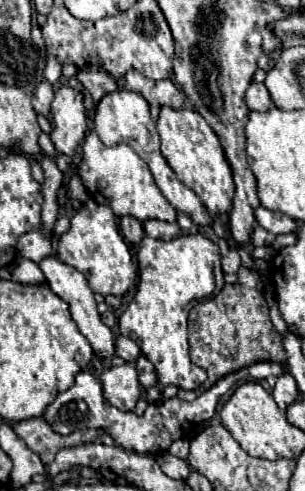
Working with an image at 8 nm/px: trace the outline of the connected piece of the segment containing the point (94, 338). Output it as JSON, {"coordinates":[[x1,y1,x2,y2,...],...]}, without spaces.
{"coordinates":[[45,257,41,263,39,263,51,291,55,295,59,295,65,303,69,303,69,311,73,315,73,321,77,323,79,331,87,337,87,341,91,343,93,351,101,357,111,357,115,351,113,351,113,333,107,325,103,325,99,313,97,313,97,303,93,299,93,291,91,287,87,285,87,279,83,277,83,273,79,273,77,269,71,269,71,265,63,265,63,261,59,261,59,257]]}

